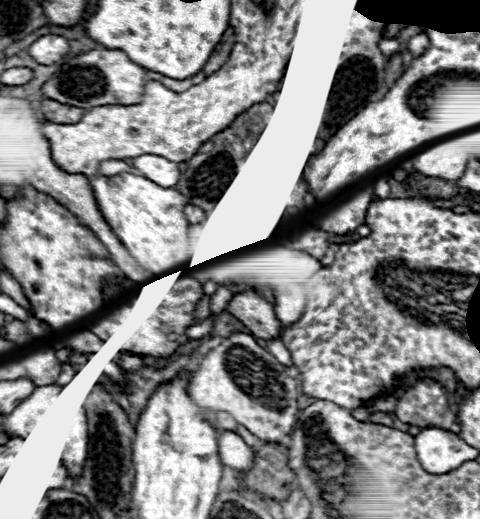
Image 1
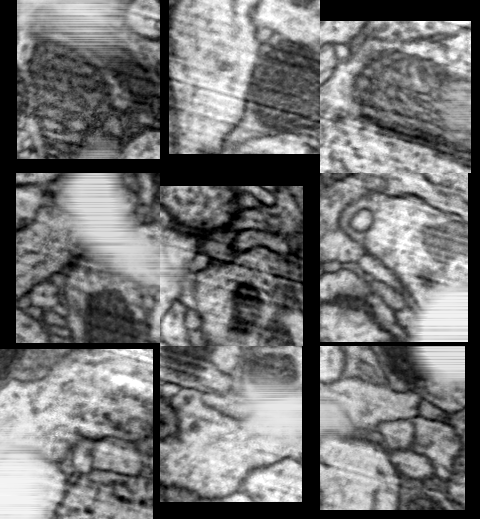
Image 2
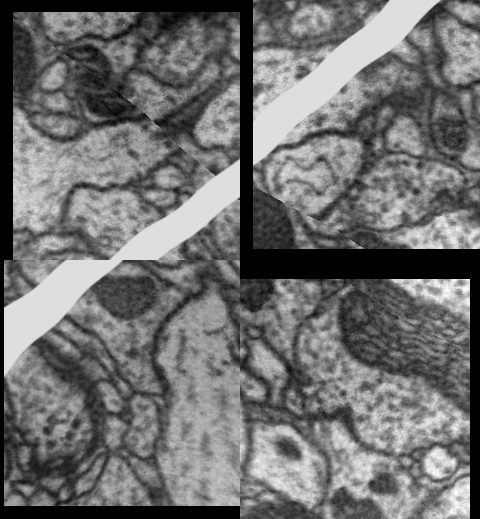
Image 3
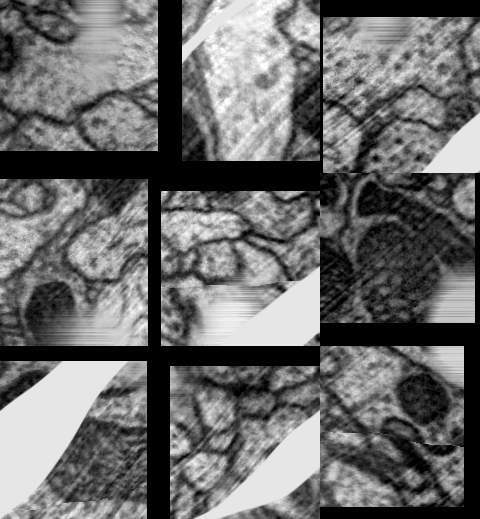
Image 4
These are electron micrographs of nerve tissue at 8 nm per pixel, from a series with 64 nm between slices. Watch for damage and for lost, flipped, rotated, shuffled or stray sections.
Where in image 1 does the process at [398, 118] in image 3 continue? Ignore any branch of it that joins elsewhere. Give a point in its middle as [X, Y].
[446, 160]

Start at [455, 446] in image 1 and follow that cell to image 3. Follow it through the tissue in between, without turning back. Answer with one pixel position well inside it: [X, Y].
[437, 463]

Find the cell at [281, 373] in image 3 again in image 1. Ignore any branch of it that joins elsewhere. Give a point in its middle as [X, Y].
[289, 300]

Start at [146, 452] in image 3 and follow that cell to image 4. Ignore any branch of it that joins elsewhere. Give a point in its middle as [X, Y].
[293, 374]

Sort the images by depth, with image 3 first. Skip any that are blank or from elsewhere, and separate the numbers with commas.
3, 2, 4, 1

